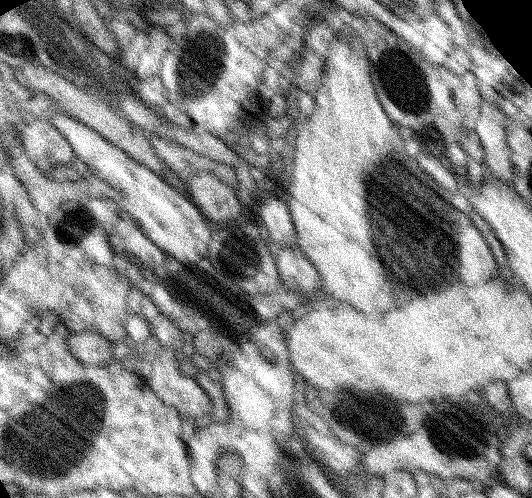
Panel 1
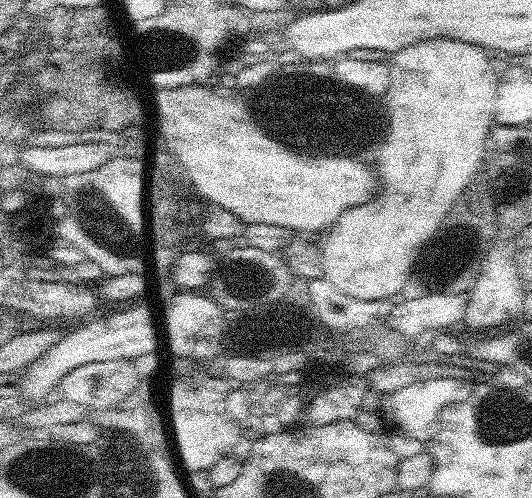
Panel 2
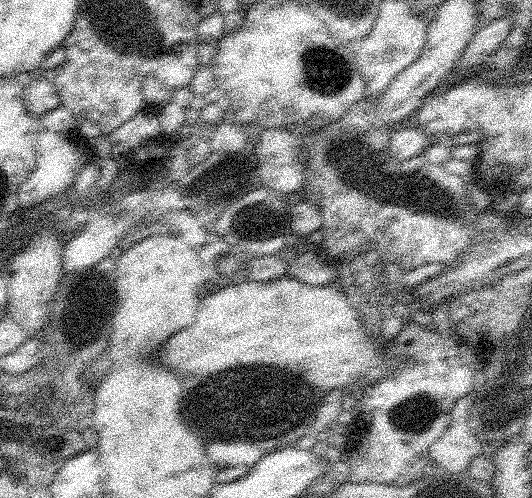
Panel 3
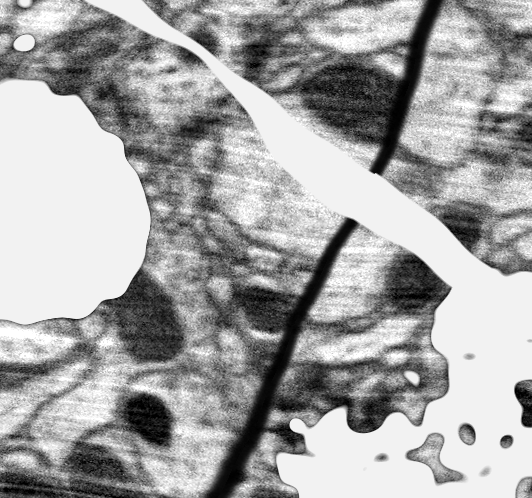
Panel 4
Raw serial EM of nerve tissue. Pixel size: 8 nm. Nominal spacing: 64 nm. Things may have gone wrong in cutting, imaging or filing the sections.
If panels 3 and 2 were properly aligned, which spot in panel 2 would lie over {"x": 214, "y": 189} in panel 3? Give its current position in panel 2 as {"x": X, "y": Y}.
{"x": 278, "y": 327}

